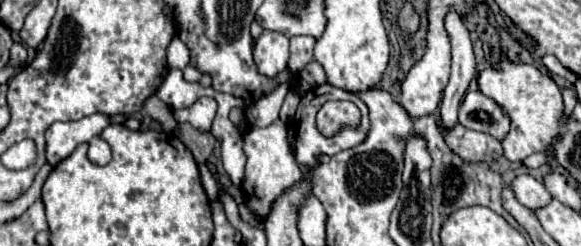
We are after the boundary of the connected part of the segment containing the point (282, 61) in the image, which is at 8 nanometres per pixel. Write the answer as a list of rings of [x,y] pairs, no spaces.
[[[263,31],[255,41],[253,59],[261,75],[275,79],[281,71],[287,69],[289,61],[289,39],[283,33]]]

